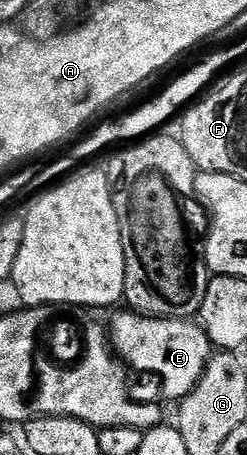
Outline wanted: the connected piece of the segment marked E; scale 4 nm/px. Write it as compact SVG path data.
M124 312L117 314L107 325L109 341L116 353L130 367L146 370L161 377L161 390L172 400L185 398L195 388L209 363L214 346L205 335L205 329L188 318L152 318L150 314Z

